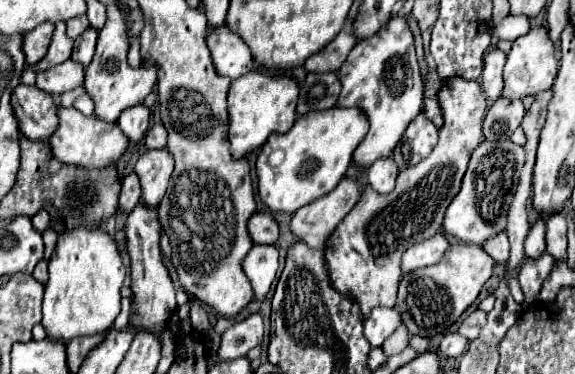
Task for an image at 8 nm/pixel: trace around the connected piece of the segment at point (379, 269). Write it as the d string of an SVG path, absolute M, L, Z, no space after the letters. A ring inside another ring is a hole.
M464 80L444 82L444 86L440 90L440 106L444 110L444 126L440 128L440 140L434 146L432 154L428 158L424 158L424 162L418 162L416 166L408 166L408 168L400 170L396 186L390 194L378 194L370 186L366 186L360 202L338 224L338 228L332 232L332 236L326 242L324 254L326 254L326 262L328 262L330 280L332 280L334 288L340 290L340 294L348 294L350 298L354 298L360 304L364 318L376 306L394 306L396 304L398 282L402 276L400 260L402 260L404 250L424 238L430 238L432 234L436 234L442 228L444 212L450 206L452 198L460 190L460 182L466 172L468 158L470 158L472 150L484 138L482 136L482 120L484 120L488 102L486 102L478 82L464 82Z

